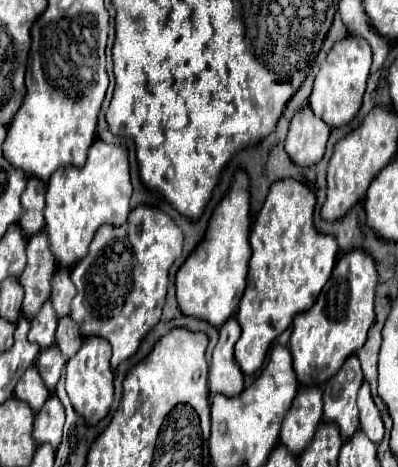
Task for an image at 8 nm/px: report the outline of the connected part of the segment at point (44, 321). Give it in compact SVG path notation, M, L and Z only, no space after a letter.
M45 302L41 312L31 318L29 342L35 342L39 348L49 348L55 344L55 328L57 328L57 314L53 312L51 302Z

